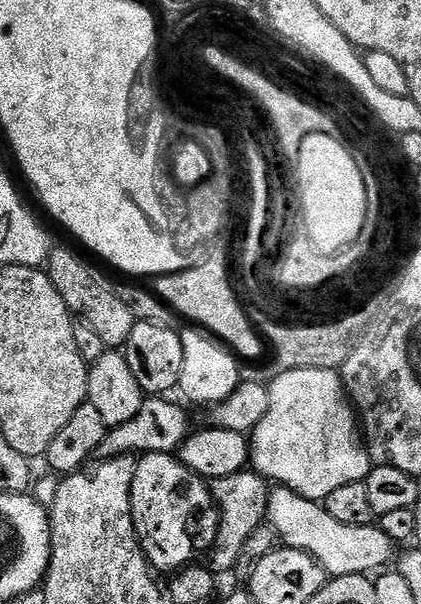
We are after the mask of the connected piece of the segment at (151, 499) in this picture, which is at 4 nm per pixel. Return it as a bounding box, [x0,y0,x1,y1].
[130,453,218,573]

